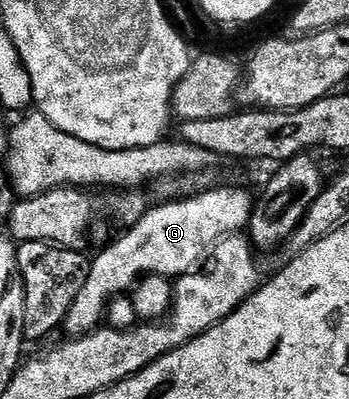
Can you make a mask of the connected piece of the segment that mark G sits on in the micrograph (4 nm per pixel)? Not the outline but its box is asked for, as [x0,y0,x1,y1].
[64,190,256,336]

